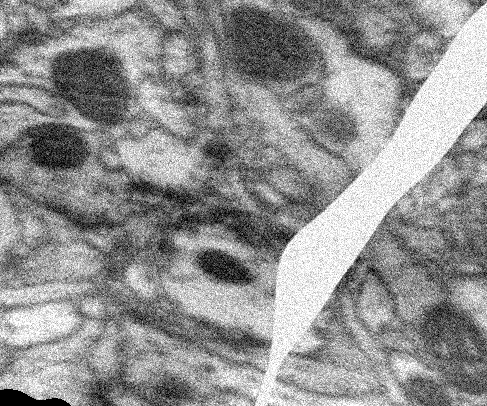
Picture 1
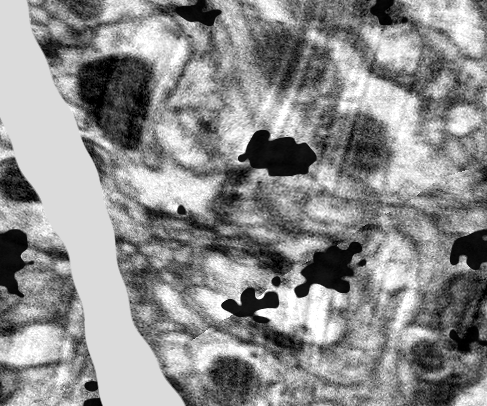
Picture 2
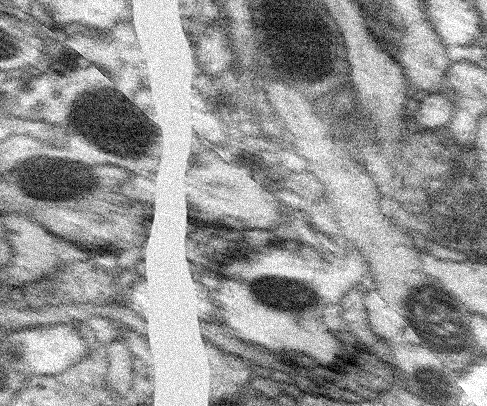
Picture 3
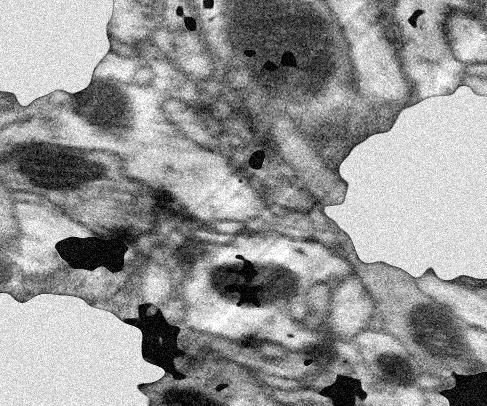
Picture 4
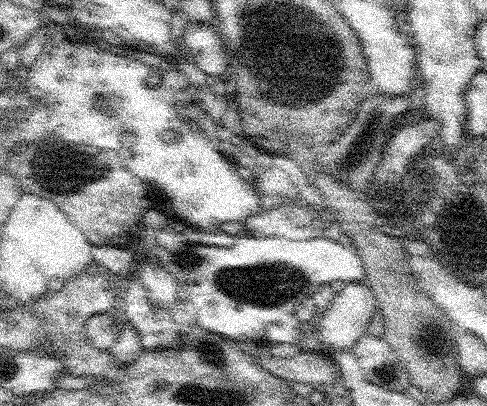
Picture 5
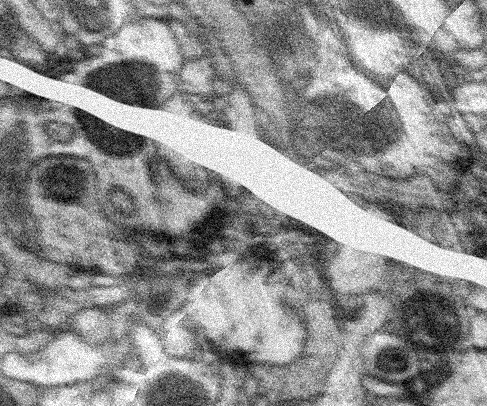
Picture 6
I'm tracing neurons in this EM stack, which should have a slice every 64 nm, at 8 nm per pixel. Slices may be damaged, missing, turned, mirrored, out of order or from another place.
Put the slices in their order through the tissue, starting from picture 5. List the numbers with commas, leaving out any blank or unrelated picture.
5, 4, 3, 1, 2, 6

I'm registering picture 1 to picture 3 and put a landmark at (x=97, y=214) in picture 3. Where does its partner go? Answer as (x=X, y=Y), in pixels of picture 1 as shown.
(x=92, y=184)

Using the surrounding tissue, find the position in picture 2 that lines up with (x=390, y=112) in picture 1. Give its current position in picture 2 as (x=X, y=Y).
(x=414, y=133)

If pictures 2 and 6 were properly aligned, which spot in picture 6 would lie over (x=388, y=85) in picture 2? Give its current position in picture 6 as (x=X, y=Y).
(x=373, y=80)

